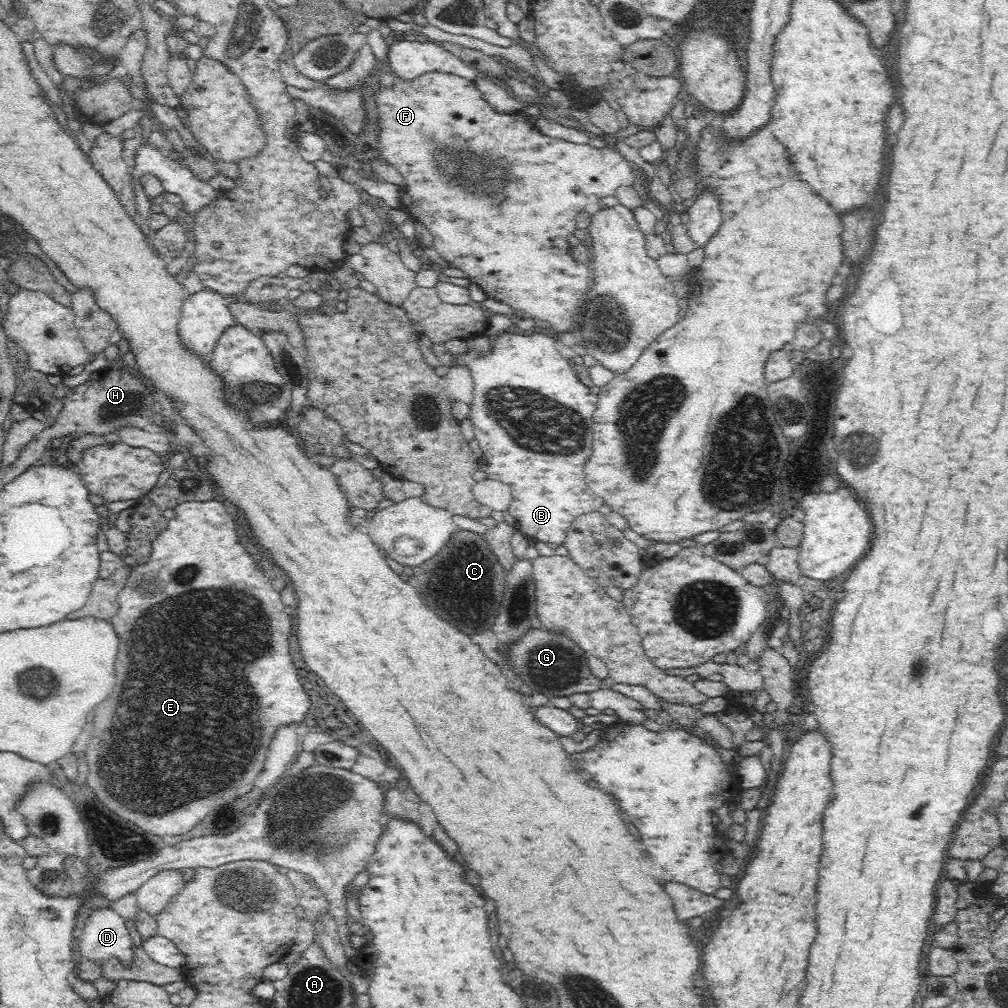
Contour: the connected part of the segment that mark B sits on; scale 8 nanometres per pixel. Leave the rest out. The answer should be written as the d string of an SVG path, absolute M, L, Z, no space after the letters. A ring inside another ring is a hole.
M502 332L493 339L488 354L476 356L475 352L469 350L464 356L457 357L458 364L469 367L472 377L473 397L468 417L473 424L475 439L482 449L483 458L486 459L483 463L486 464L486 476L502 481L511 488L511 501L507 510L516 519L520 532L529 536L533 542L562 545L565 532L576 516L599 510L603 505L599 499L594 500L584 478L584 464L592 452L592 426L588 420L592 418L596 406L596 394L592 394L590 388L576 378L572 366L566 364L566 358L556 352L554 340L546 334ZM556 446L570 446L570 450L560 454L554 450Z

